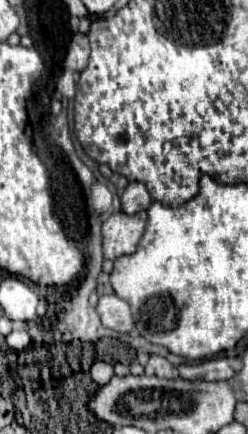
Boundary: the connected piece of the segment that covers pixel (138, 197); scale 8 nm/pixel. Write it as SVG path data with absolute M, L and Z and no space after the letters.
M131 182L121 196L121 206L125 214L137 214L139 210L147 210L149 204L151 204L151 194L139 182Z

